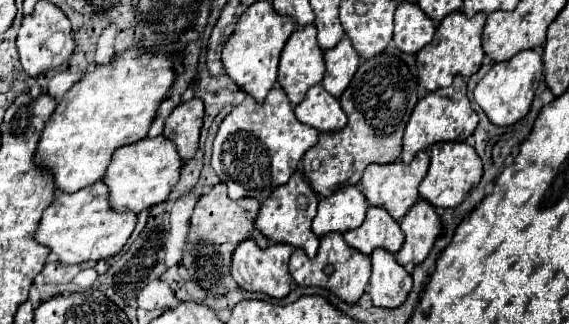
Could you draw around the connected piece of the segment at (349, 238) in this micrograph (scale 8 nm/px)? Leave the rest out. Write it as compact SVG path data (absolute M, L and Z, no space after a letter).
M370 206L364 224L356 230L346 232L344 240L348 246L356 248L366 256L370 256L376 248L384 248L396 254L404 244L404 234L398 222L384 208Z

